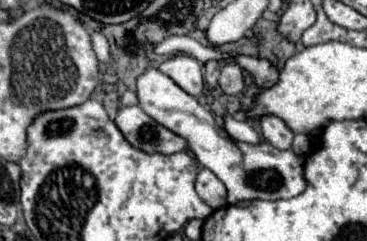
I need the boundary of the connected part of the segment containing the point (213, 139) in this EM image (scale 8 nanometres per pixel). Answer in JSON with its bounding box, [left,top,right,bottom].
[136,68,304,204]

